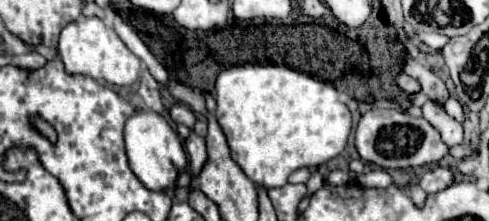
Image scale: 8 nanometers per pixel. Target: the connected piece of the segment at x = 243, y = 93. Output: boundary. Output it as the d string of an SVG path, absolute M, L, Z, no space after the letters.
M235 65L223 69L215 81L215 117L227 137L231 157L257 187L283 187L299 167L317 167L337 157L351 133L351 113L339 101L339 91L321 79L285 65Z

